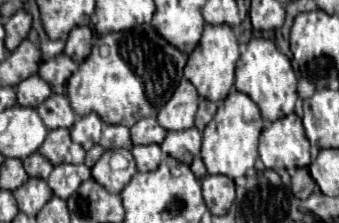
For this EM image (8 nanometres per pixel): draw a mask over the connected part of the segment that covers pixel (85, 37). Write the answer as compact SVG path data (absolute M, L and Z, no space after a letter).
M78 26L70 32L64 54L68 54L72 60L80 64L88 56L90 48L92 48L92 30L88 26Z

